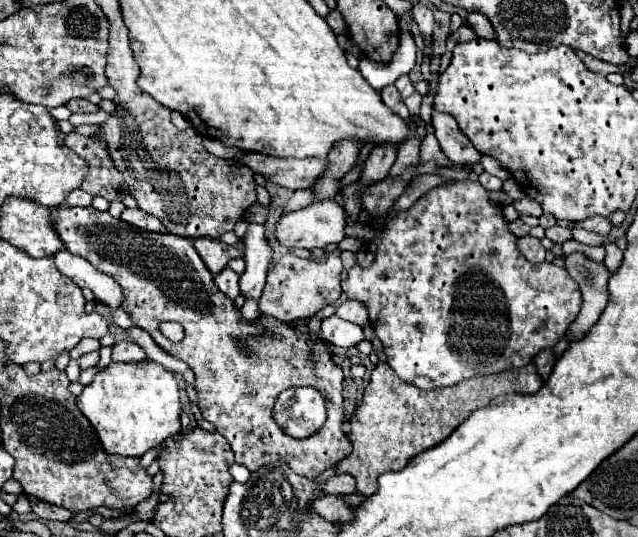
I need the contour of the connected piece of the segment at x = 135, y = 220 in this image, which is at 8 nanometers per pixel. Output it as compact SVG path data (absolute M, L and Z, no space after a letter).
M126 208L120 218L124 222L128 222L130 226L136 226L136 228L142 228L142 230L148 230L148 232L162 232L162 226L156 222L154 216L138 210L138 208Z

